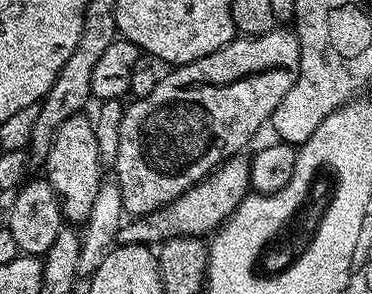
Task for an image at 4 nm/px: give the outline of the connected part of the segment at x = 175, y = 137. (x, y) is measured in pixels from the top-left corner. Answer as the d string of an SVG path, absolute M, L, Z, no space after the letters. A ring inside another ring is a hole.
M276 26L260 36L239 36L205 58L172 67L168 76L160 75L148 97L132 99L124 110L120 146L113 161L113 176L123 192L124 213L134 218L157 212L206 179L228 159L240 155L242 148L254 138L255 131L270 121L281 98L293 90L300 66L299 39L290 27Z

